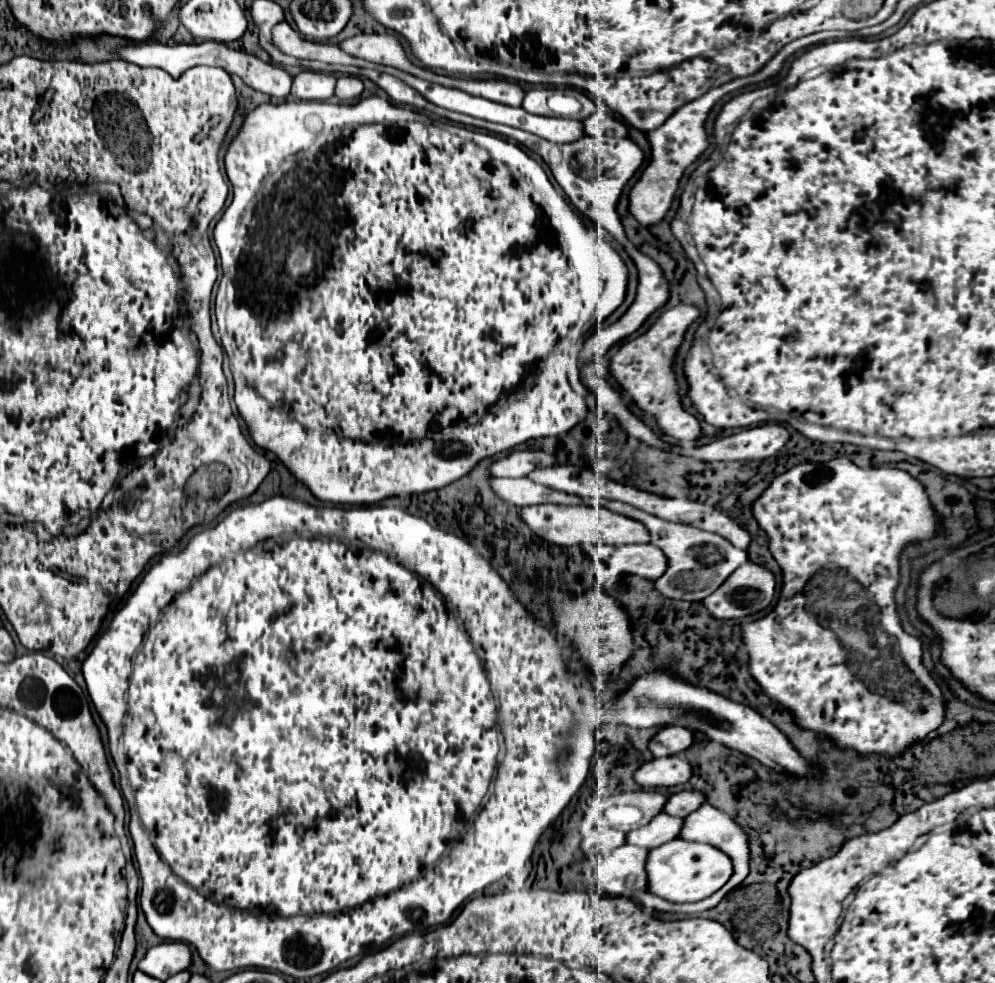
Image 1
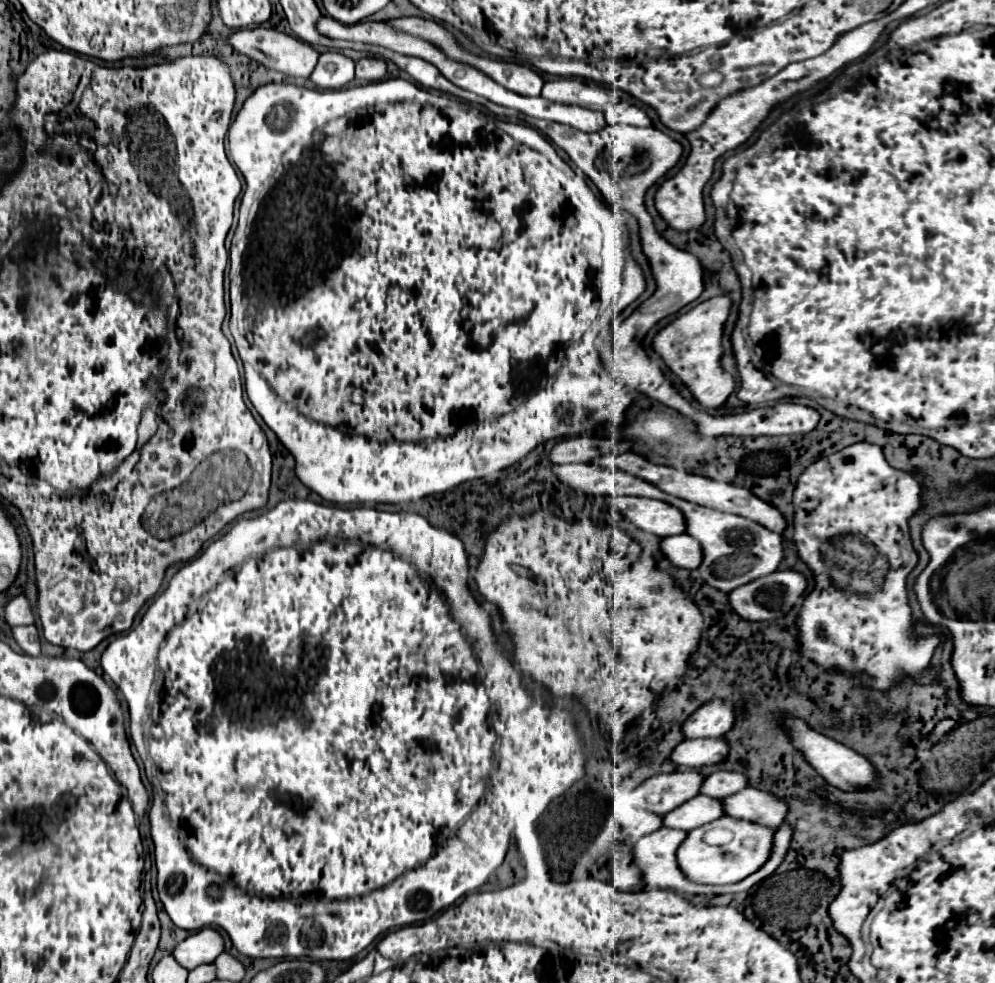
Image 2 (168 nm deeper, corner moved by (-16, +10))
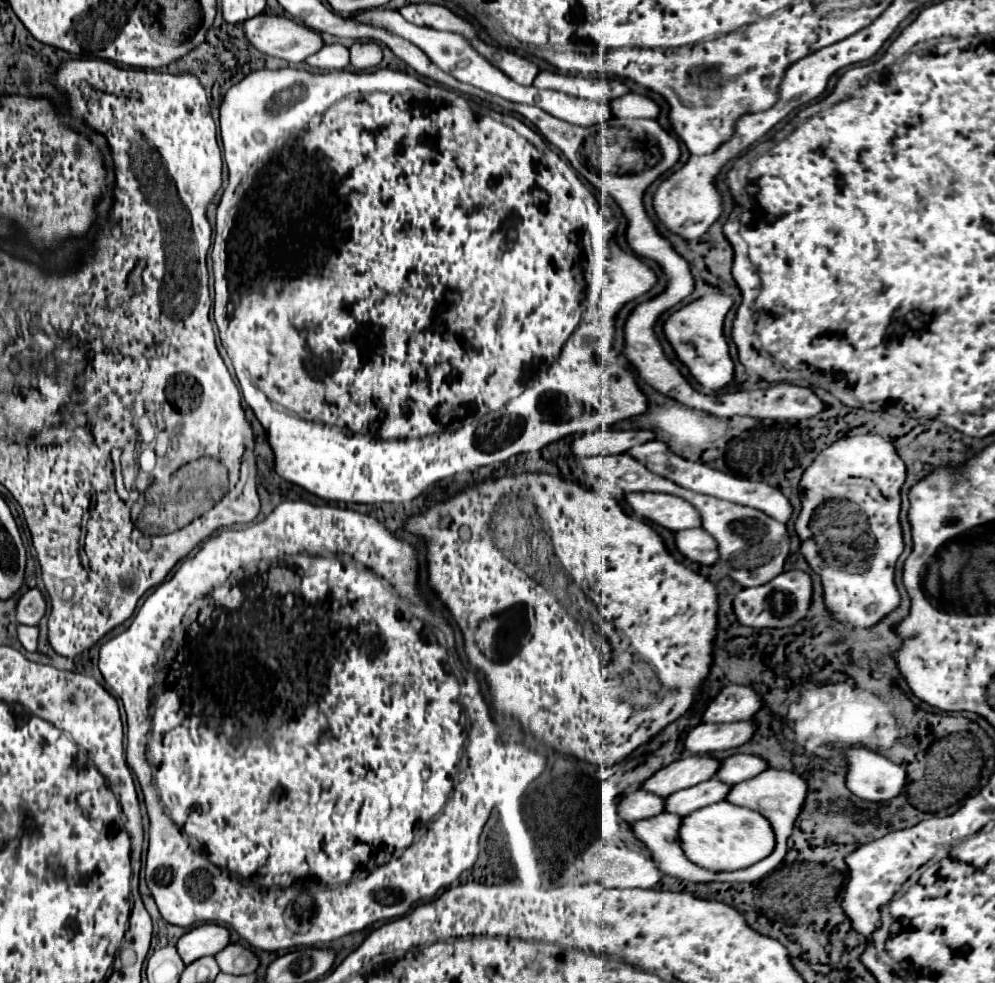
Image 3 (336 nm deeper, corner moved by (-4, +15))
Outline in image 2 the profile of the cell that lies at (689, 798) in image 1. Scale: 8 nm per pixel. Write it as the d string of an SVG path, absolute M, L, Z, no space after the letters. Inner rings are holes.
M716 771L712 775L708 775L700 787L700 793L706 797L728 797L738 793L740 789L744 789L748 783L748 779L742 773L734 773L734 771Z

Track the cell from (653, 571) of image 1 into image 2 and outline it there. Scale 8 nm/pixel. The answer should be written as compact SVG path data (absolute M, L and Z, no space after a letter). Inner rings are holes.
M672 535L660 541L660 551L670 559L672 565L684 569L696 569L702 561L702 549L690 535Z

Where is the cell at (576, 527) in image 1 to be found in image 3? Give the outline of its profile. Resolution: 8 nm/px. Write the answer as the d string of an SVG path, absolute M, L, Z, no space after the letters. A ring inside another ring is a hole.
M632 492L626 500L638 518L646 518L668 530L700 528L700 512L684 498L658 492Z

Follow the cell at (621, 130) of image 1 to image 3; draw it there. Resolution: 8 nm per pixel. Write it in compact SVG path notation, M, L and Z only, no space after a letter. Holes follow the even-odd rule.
M626 94L610 102L610 110L616 118L656 118L660 106L642 94Z

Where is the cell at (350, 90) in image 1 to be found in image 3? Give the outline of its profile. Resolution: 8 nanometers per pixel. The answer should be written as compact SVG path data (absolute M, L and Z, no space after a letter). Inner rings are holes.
M356 42L350 48L350 64L358 70L368 70L378 66L382 60L382 48L376 42Z

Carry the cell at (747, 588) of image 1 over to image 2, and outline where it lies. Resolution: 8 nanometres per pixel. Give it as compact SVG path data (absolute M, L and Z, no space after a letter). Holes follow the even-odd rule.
M778 569L776 573L758 577L756 581L750 581L748 585L740 585L740 589L732 589L732 593L728 593L728 601L732 609L746 621L766 621L766 619L778 619L790 613L794 605L798 603L800 595L804 593L804 589L806 589L806 579L798 571Z

